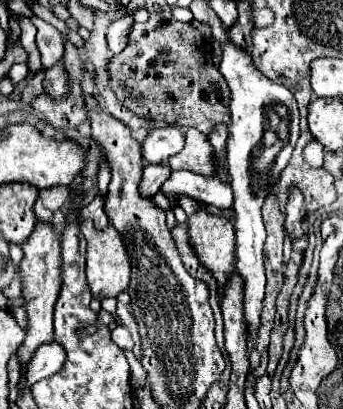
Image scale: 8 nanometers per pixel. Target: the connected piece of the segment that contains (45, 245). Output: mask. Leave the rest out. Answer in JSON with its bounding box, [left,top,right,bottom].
[18,221,62,365]

